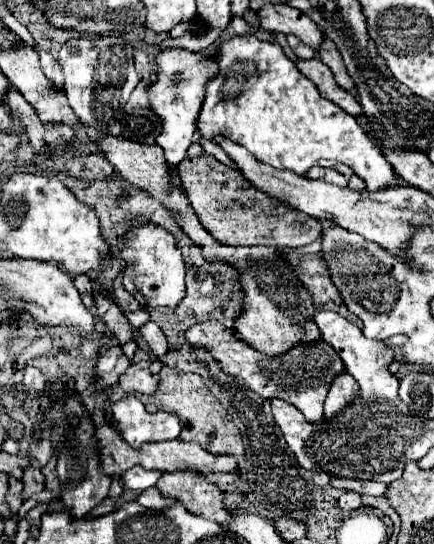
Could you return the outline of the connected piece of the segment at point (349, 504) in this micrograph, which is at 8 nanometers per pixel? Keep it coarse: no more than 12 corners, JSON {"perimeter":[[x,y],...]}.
{"perimeter":[[345,491],[339,497],[339,507],[343,511],[359,509],[361,495]]}

